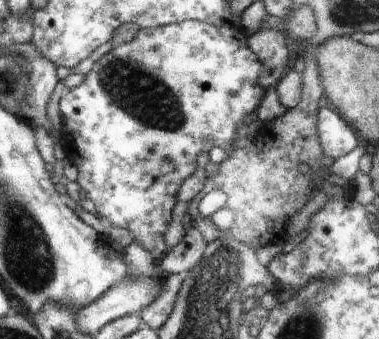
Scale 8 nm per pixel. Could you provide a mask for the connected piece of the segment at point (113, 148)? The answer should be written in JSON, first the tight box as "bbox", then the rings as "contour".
{"bbox":[59,20,266,262],"contour":[[[195,20],[182,21],[157,29],[140,29],[137,36],[130,42],[114,47],[96,61],[81,85],[64,91],[59,101],[60,112],[64,117],[64,124],[59,130],[61,139],[59,143],[64,150],[65,157],[78,169],[78,184],[86,190],[87,198],[94,202],[97,213],[108,218],[112,226],[128,230],[132,234],[133,243],[151,254],[154,262],[158,262],[168,250],[164,236],[172,220],[180,185],[197,169],[200,158],[206,158],[208,161],[208,152],[213,147],[224,148],[234,140],[236,128],[244,122],[244,118],[250,112],[254,112],[258,108],[258,104],[266,92],[258,83],[262,72],[262,63],[260,63],[257,54],[248,46],[247,37],[241,27],[235,27],[228,23],[213,25]]]}

